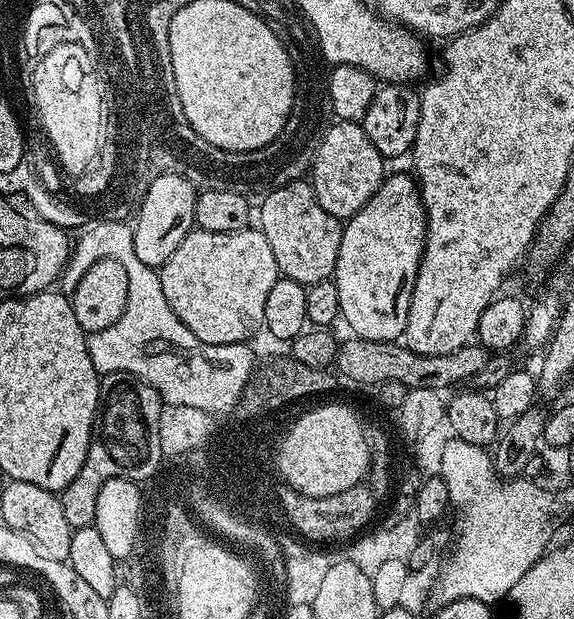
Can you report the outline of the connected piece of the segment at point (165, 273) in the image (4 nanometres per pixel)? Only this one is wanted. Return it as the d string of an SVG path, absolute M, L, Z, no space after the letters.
M249 226L237 232L227 232L226 234L193 230L188 233L186 238L182 238L178 250L174 250L174 254L170 254L170 258L159 269L159 273L160 281L162 282L162 294L166 294L166 302L170 302L174 314L178 314L181 322L196 335L196 339L201 340L206 346L236 346L241 342L247 341L244 339L256 327L259 329L263 325L266 297L270 294L270 286L274 286L274 282L281 279L280 268L274 262L274 250L270 250L270 242L266 242L266 234L261 232L259 227L256 226Z

